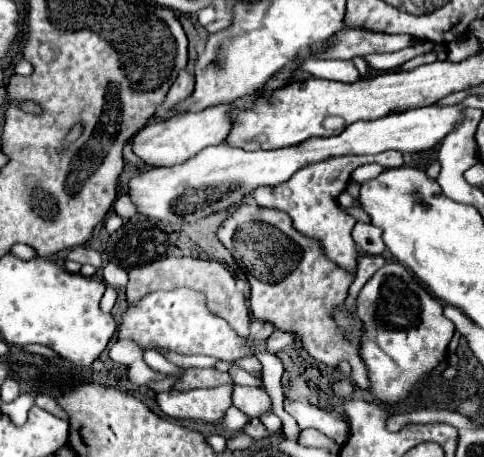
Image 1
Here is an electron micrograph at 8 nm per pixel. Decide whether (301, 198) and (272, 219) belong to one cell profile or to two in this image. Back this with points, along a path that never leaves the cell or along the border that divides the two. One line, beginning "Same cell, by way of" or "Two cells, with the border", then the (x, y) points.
Two cells, with the border (253, 201), (265, 208), (276, 208), (277, 210), (287, 212), (293, 221), (293, 226), (301, 234), (319, 240), (324, 250)

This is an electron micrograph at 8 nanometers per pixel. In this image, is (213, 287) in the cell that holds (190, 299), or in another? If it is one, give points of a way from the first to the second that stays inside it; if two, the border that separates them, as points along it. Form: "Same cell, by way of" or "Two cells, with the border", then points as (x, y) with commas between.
Two cells, with the border (136, 302), (151, 292), (169, 291), (178, 287), (192, 288), (206, 294), (208, 311), (226, 320), (230, 327), (241, 335)

